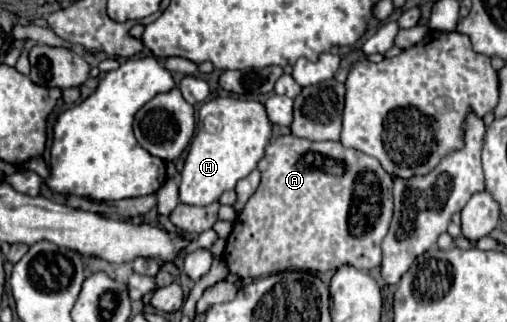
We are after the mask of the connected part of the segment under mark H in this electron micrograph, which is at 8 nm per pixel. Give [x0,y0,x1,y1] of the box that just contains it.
[180,96,272,206]

